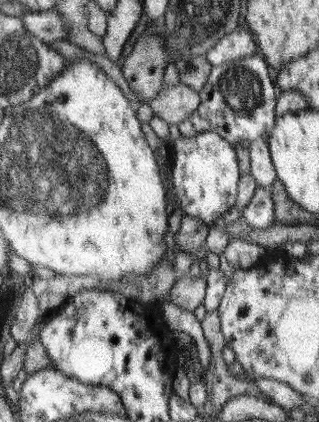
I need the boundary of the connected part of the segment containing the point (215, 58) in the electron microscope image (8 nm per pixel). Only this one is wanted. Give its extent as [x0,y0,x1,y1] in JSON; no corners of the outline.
[205,29,256,66]

